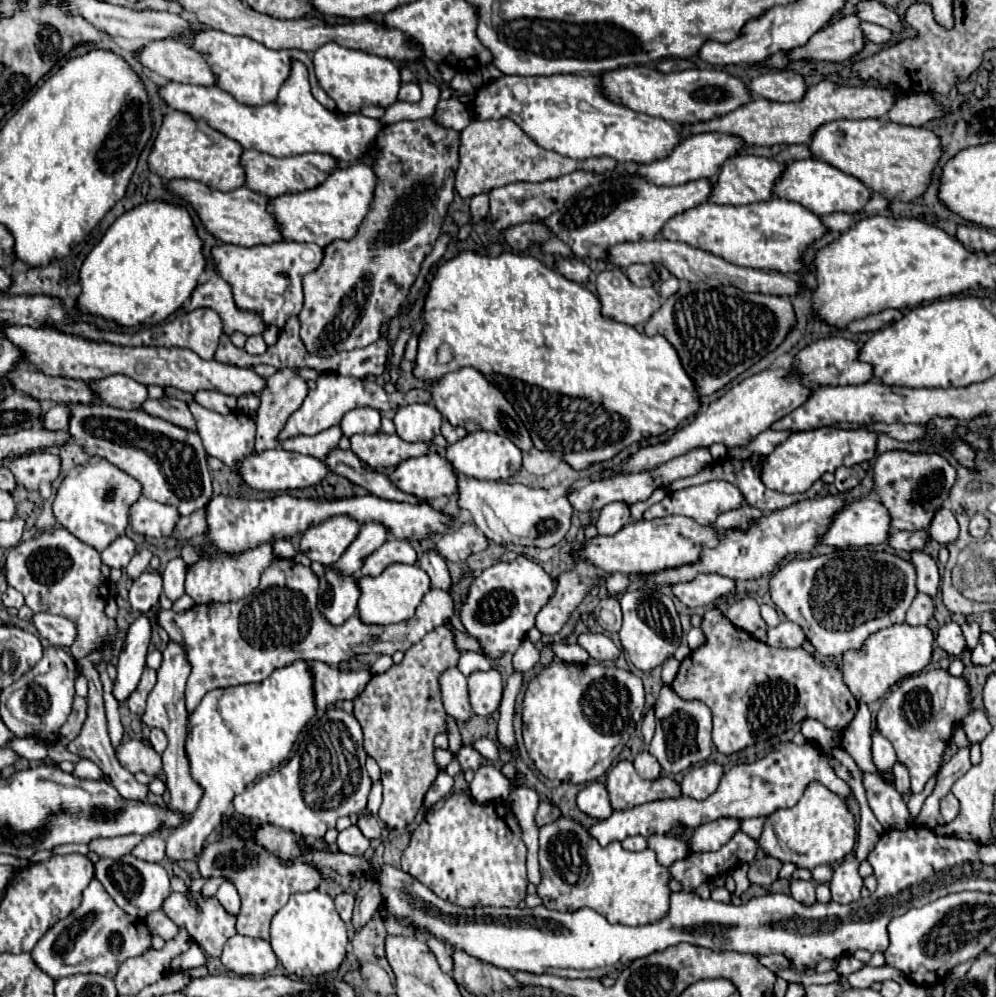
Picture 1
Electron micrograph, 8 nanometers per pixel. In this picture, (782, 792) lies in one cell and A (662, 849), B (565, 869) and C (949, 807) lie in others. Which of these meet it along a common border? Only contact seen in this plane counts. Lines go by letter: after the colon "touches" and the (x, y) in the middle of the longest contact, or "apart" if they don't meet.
A: touches (656, 833)
B: touches (597, 840)
C: apart

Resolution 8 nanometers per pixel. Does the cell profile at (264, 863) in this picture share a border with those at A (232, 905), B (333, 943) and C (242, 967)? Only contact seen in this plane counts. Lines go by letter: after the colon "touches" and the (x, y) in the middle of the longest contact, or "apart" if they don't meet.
A: touches (238, 894)
B: touches (283, 906)
C: touches (252, 937)

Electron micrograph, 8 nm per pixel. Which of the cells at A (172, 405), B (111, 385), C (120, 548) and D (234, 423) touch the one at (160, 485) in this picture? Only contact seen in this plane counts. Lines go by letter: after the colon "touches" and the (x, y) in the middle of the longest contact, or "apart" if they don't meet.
A: touches (166, 419)
B: touches (120, 407)
C: apart
D: touches (202, 442)

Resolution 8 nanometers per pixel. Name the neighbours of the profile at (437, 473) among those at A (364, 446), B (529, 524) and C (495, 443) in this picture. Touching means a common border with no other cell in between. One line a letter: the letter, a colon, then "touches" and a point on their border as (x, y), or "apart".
A: touches (407, 459)
B: touches (457, 484)
C: touches (451, 465)

